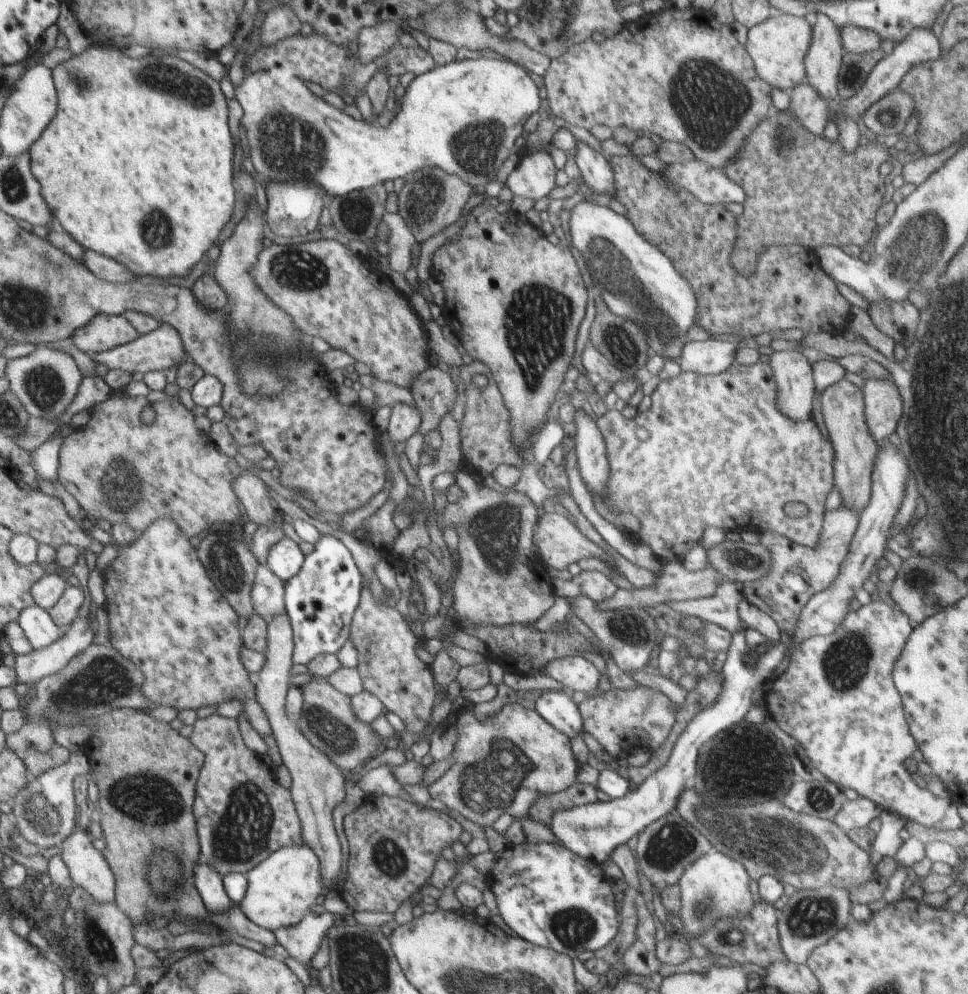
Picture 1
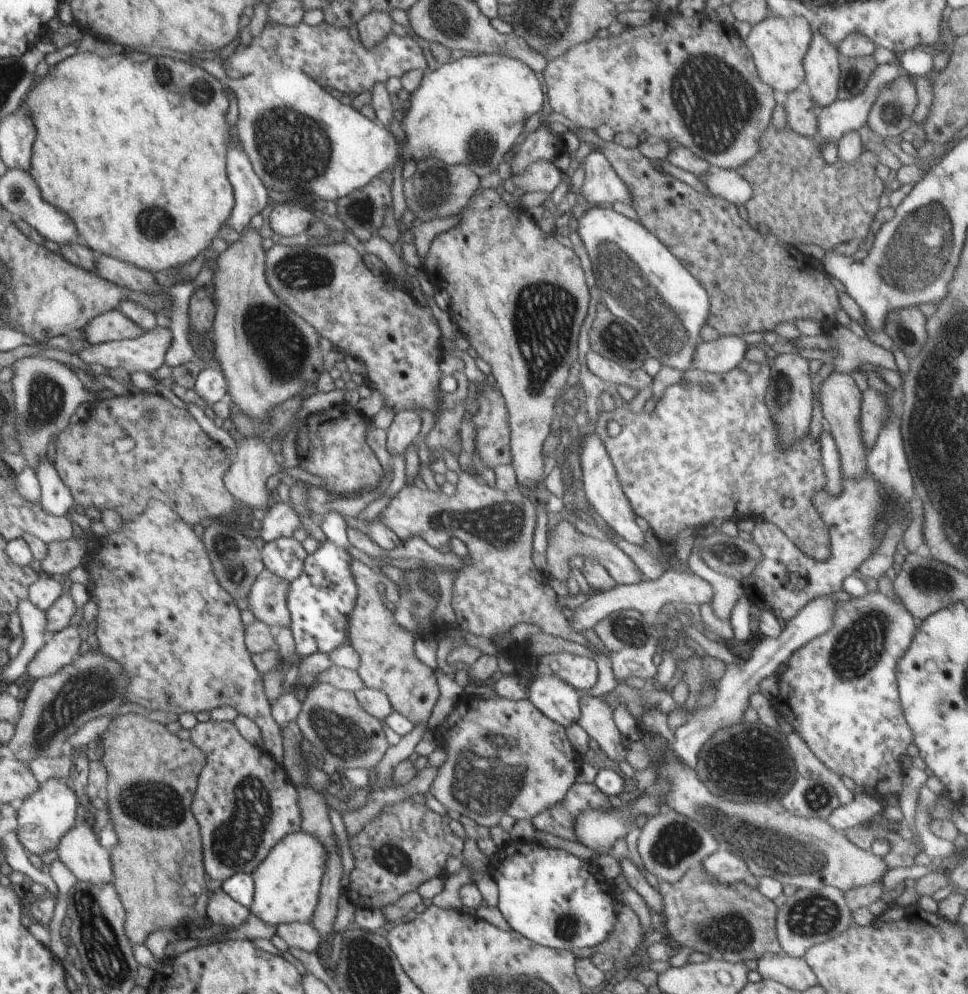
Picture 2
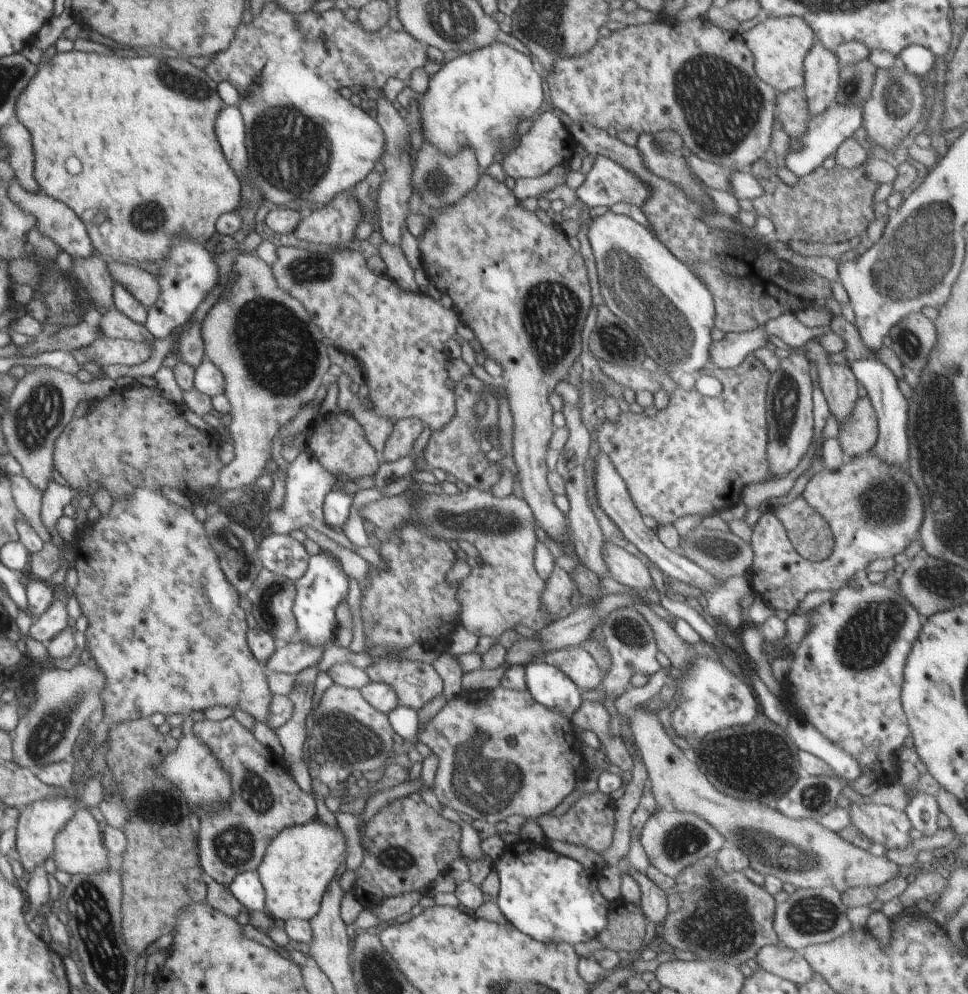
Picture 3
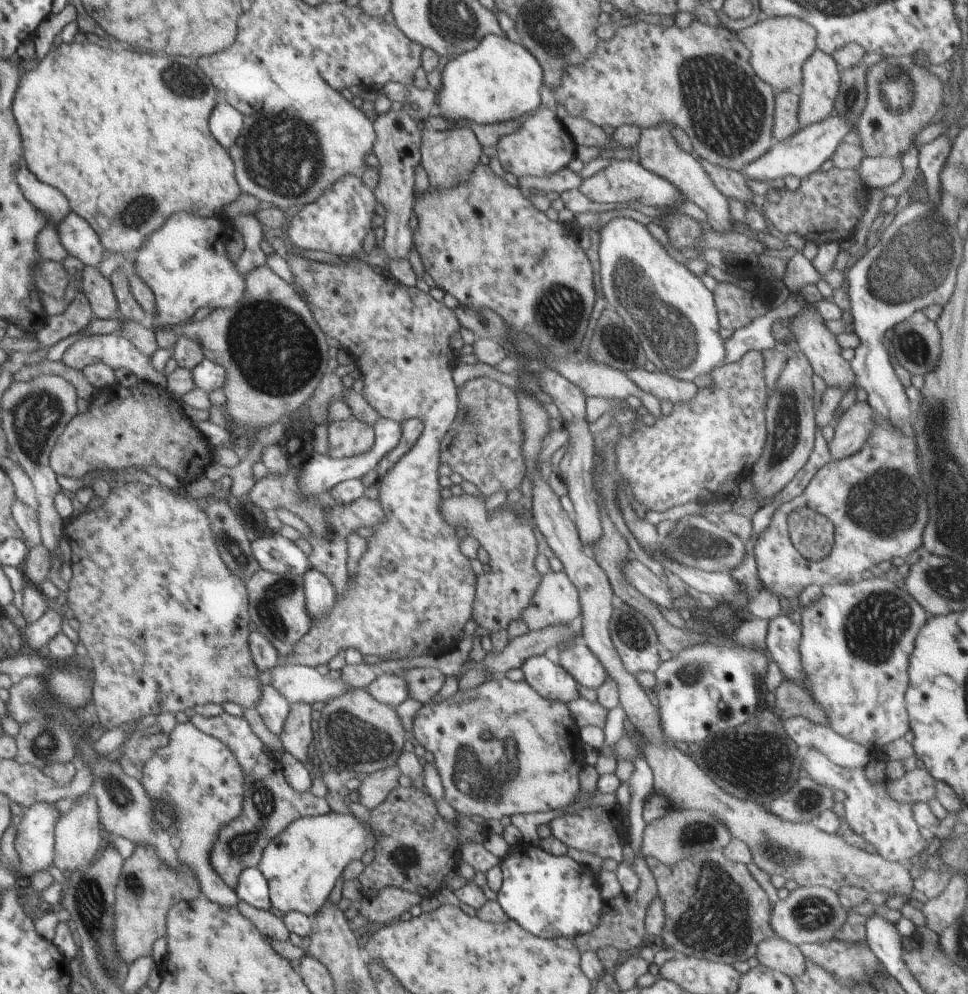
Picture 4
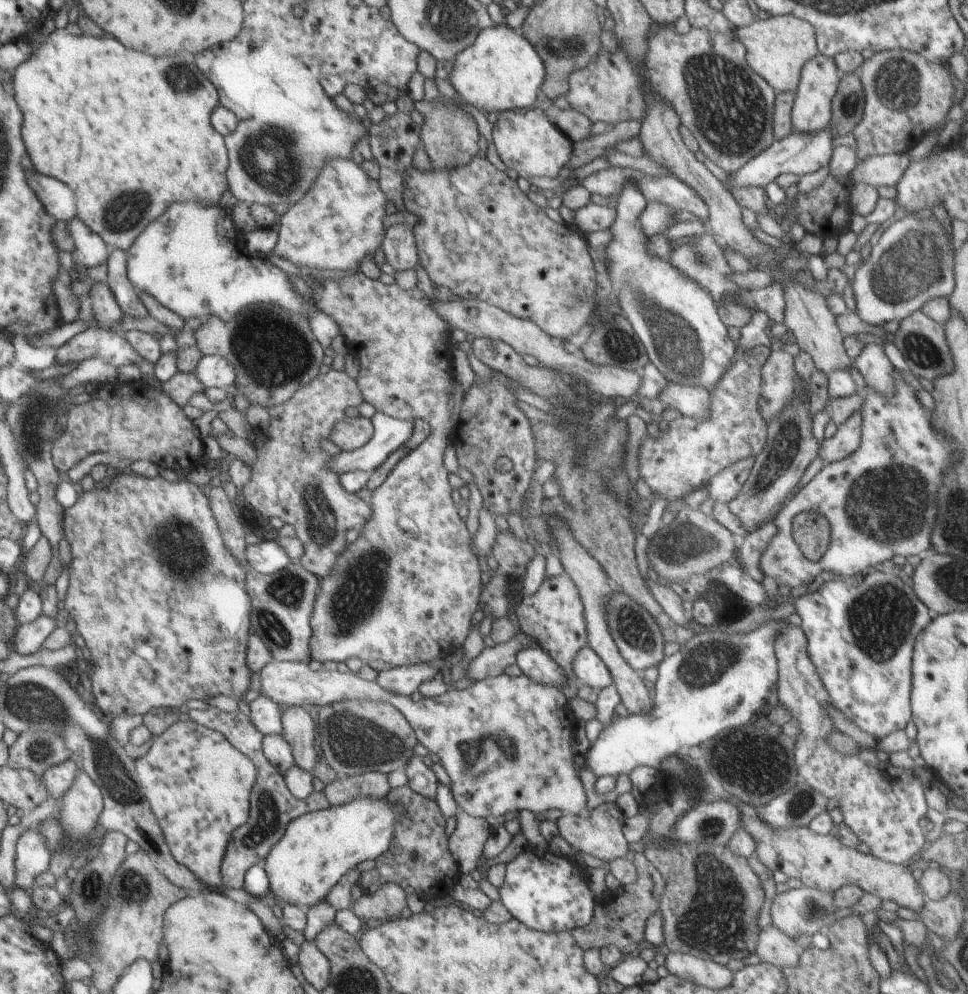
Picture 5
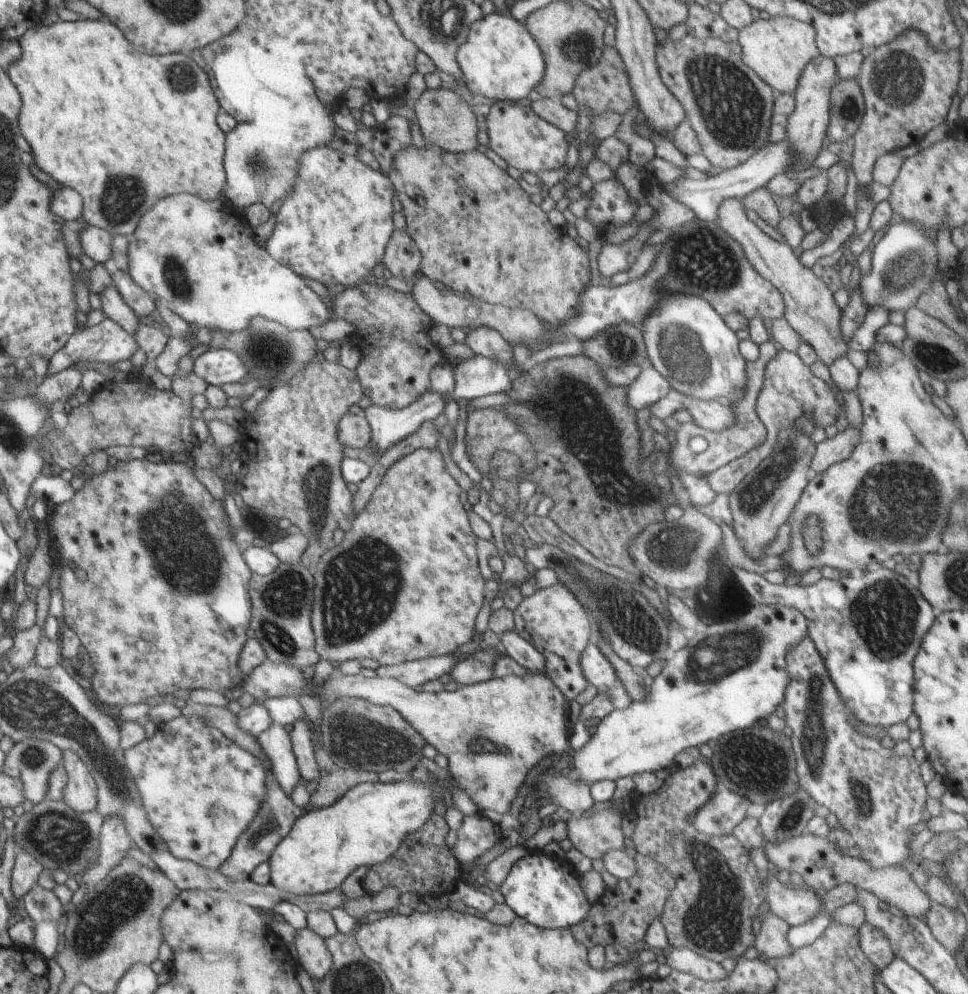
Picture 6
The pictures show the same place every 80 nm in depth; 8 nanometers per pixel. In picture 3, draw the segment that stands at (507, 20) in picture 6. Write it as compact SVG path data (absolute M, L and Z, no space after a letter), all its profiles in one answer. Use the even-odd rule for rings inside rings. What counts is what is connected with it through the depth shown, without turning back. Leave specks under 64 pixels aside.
M494 43L444 62L439 72L429 77L428 88L417 102L425 140L451 157L462 149L472 149L483 172L494 162L496 152L506 152L512 146L512 141L517 137L517 124L539 114L544 102L542 79L539 66L528 55L502 43Z

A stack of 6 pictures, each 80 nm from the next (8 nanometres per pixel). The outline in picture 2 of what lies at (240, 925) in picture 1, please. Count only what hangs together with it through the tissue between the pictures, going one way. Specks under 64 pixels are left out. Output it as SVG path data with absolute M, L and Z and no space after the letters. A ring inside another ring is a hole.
M214 888L208 895L206 917L222 926L240 927L248 920L249 910L230 898L222 888Z

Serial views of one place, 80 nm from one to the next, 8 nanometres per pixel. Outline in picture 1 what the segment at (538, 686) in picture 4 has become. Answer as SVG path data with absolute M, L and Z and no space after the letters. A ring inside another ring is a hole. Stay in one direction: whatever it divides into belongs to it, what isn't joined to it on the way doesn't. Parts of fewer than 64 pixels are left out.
M544 691L536 702L536 710L553 727L563 732L569 739L584 734L583 720L579 707L572 701L571 693L566 691Z

